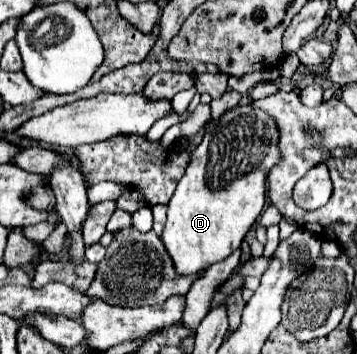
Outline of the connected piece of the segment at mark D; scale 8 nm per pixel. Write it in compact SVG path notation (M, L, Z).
M237 105L235 109L223 113L215 129L203 135L203 141L191 153L191 163L187 165L185 175L181 177L167 205L167 220L161 234L161 241L173 259L177 275L195 275L209 265L223 261L241 247L247 231L263 211L265 177L269 169L279 161L277 141L279 133L273 119L265 111L253 109L251 105Z

